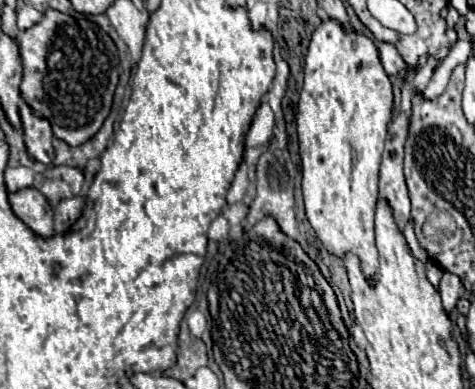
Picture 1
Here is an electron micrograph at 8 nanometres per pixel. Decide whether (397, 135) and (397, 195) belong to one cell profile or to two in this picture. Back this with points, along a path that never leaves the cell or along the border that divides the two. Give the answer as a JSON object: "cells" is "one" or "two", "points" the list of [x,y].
{"cells":"one","points":[[401,183]]}

